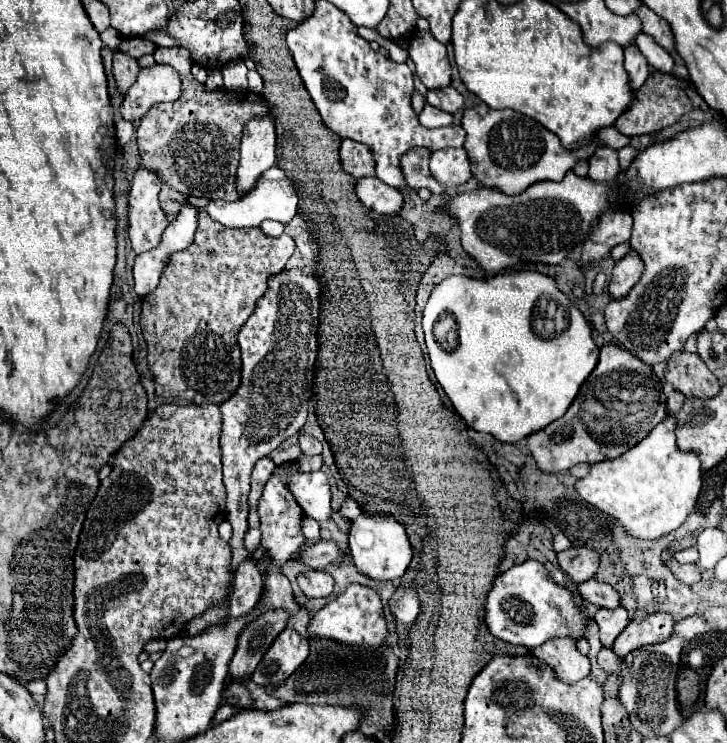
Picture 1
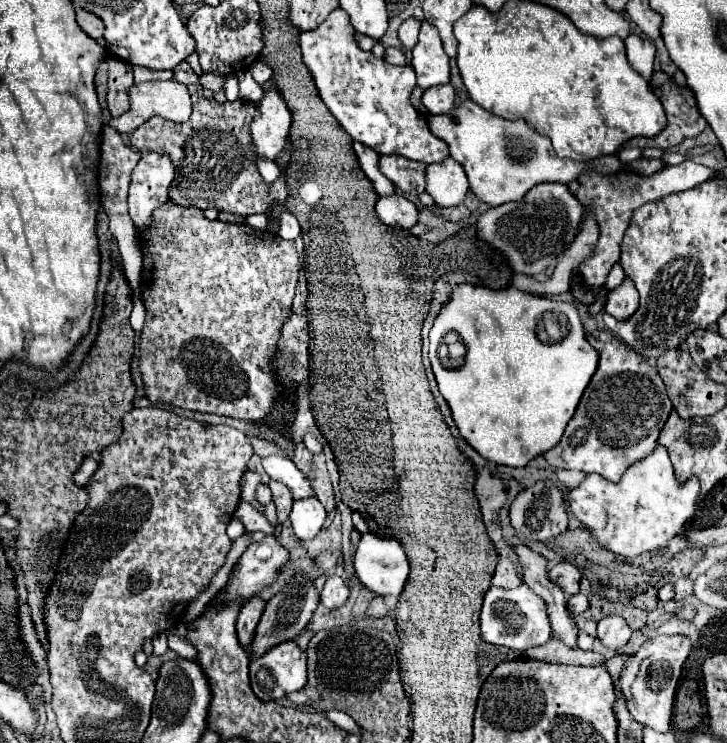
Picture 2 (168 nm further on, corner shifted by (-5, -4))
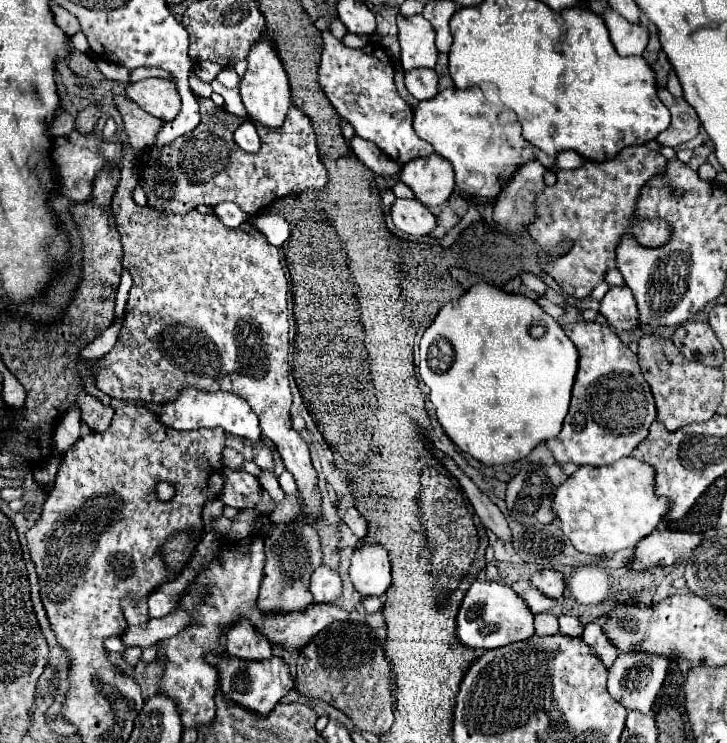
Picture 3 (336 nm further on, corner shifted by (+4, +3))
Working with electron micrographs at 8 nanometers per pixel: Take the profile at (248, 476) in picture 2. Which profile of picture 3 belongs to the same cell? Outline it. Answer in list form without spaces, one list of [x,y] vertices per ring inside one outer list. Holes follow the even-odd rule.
[[[225,448],[225,452],[223,452],[223,464],[225,464],[227,468],[241,470],[243,462],[245,462],[245,458],[243,458],[237,450],[233,450],[233,448]]]

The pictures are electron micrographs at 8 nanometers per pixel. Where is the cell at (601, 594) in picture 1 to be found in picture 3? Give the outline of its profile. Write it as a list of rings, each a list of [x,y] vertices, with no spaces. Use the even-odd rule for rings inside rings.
[[[529,586],[525,592],[521,592],[521,596],[523,596],[523,600],[527,602],[527,606],[531,608],[531,612],[535,612],[535,614],[539,614],[539,612],[549,612],[551,608],[555,608],[555,606],[559,604],[557,600],[545,596],[543,592],[539,592],[539,590],[533,588],[533,586]]]

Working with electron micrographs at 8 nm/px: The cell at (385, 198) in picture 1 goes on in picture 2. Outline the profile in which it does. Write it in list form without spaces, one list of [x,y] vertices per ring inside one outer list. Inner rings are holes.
[[[402,195],[380,197],[376,203],[376,213],[382,223],[398,229],[412,229],[418,223],[418,209],[412,201]]]

